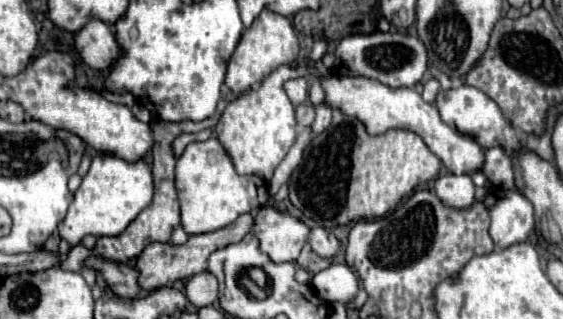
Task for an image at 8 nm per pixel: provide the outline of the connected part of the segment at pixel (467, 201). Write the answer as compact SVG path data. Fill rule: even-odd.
M467 174L439 176L435 180L435 192L447 206L453 208L465 208L475 202L475 184Z

